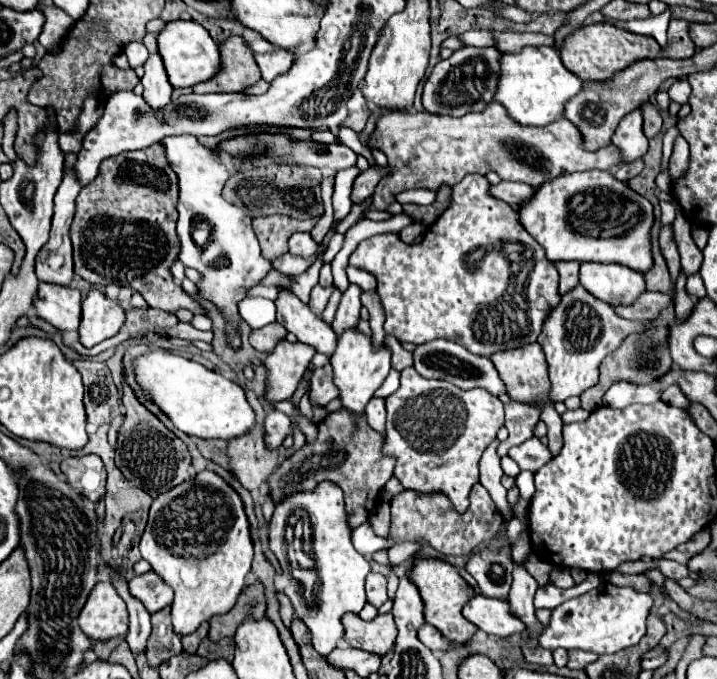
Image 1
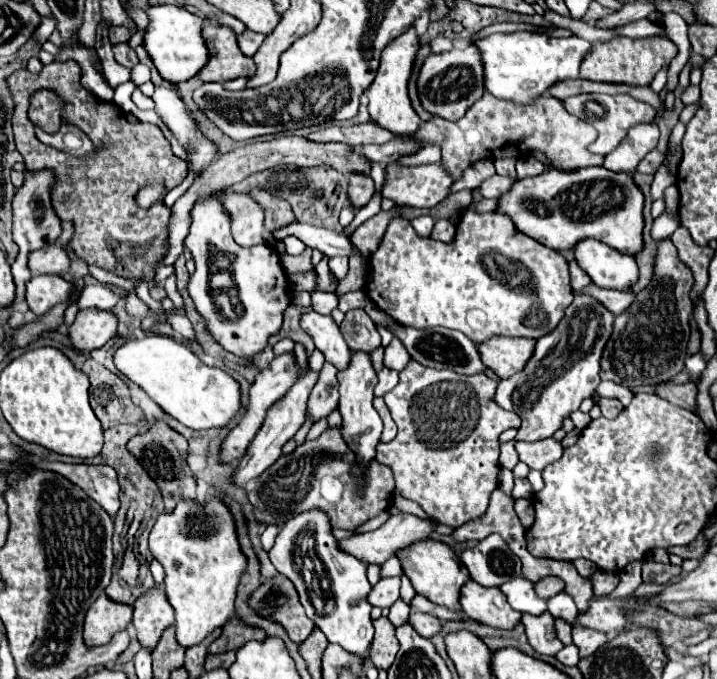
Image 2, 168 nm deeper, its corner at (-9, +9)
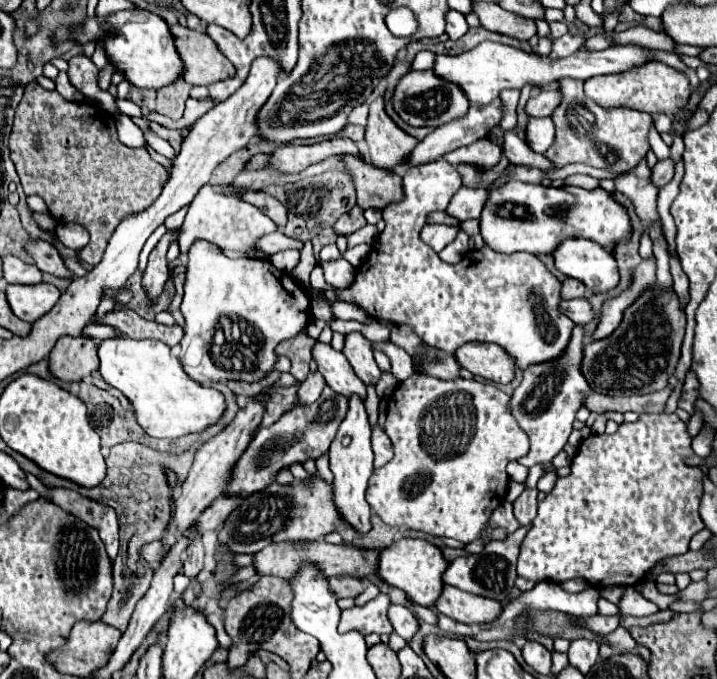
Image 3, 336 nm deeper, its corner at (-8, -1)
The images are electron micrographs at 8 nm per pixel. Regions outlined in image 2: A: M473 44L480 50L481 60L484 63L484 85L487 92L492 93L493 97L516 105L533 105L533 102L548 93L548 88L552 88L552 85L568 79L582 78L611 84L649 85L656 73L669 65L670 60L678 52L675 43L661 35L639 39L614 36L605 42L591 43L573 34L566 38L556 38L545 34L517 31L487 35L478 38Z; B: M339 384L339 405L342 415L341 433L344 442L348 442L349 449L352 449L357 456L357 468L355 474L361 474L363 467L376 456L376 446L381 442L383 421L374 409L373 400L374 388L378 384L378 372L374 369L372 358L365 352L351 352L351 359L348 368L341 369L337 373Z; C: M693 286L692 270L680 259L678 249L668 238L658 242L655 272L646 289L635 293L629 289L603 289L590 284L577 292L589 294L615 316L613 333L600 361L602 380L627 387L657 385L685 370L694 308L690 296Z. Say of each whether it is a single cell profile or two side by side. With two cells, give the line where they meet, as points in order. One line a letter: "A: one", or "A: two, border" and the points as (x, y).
A: two, border (591, 43), (590, 48), (583, 55), (579, 65), (578, 75), (580, 77)
B: one
C: two, border (637, 293), (628, 307), (615, 316)

